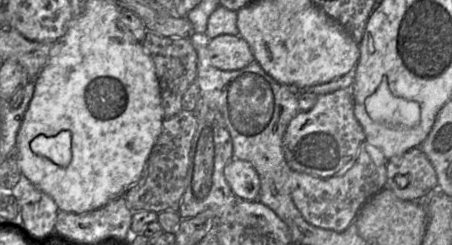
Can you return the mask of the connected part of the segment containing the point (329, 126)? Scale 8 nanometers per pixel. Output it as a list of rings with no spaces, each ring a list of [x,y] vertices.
[[[339,89],[319,95],[311,110],[300,111],[290,121],[283,137],[283,151],[292,170],[330,178],[345,174],[354,165],[365,139],[364,130],[354,115],[350,90]]]

